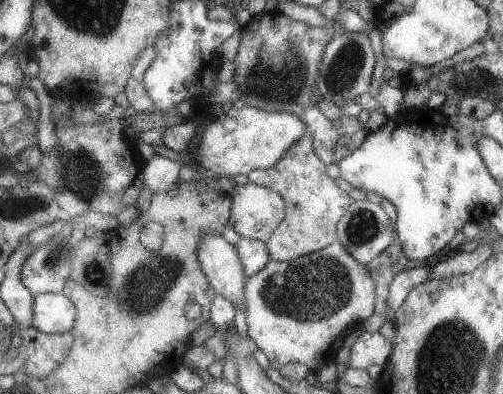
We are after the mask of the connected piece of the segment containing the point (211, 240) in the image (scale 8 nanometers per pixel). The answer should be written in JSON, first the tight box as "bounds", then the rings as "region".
{"bounds":[198,234,250,317],"region":[[[208,234],[198,255],[212,287],[247,317],[245,291],[250,277],[245,272],[235,243],[224,239],[224,236]]]}

